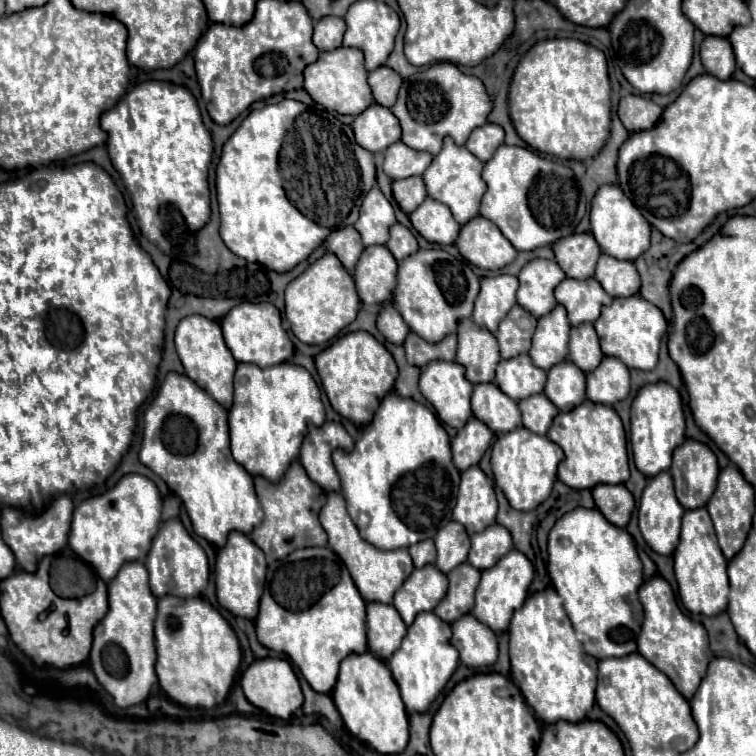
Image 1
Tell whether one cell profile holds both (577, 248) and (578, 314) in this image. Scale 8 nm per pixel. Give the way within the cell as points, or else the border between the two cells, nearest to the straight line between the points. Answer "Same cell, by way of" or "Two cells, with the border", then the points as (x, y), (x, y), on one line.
Two cells, with the border (566, 277), (574, 278), (575, 280), (586, 280), (587, 278), (594, 277)

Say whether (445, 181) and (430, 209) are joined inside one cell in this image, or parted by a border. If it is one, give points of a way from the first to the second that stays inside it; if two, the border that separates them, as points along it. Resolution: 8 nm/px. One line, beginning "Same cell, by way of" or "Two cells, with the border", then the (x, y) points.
Two cells, with the border (427, 197), (448, 206), (453, 218), (462, 227)

